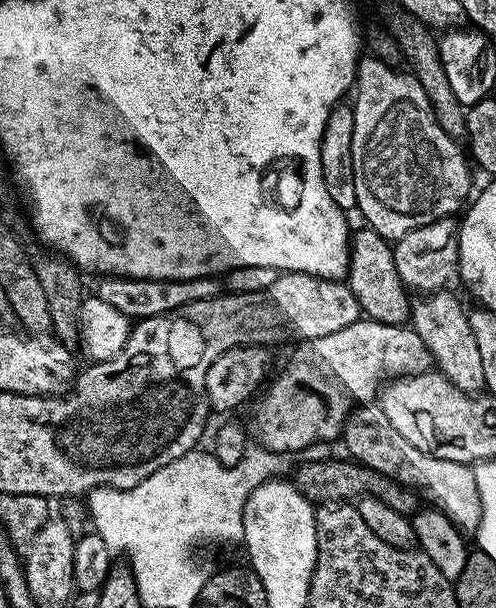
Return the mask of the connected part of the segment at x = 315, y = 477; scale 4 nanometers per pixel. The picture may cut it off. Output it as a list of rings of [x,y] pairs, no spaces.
[[[352,458],[345,459],[313,459],[296,468],[297,479],[295,486],[309,498],[310,503],[320,505],[323,503],[347,503],[357,501],[362,496],[374,495],[379,501],[383,501],[396,513],[412,517],[419,510],[419,496],[410,487],[404,487],[399,481],[387,477],[387,473],[379,473],[370,467],[354,461]]]

